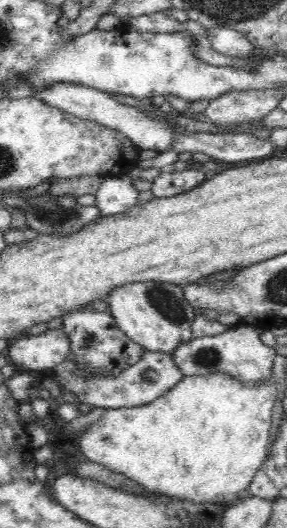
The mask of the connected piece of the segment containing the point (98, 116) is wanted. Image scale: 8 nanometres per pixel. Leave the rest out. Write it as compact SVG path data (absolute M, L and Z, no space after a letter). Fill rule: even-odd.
M58 82L45 85L39 90L30 87L29 91L28 96L38 98L49 106L56 106L59 110L79 118L99 122L103 126L122 132L130 140L132 147L137 150L167 151L176 137L174 128L167 124L164 118L151 118L138 108L127 106L111 98L109 93L102 90L70 82Z

